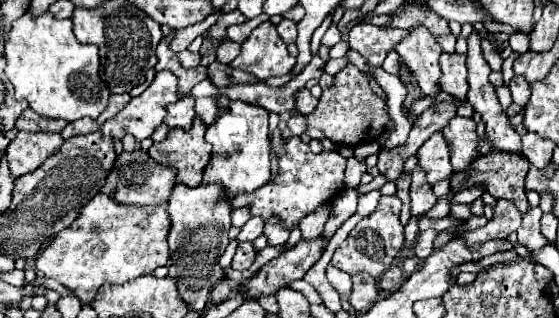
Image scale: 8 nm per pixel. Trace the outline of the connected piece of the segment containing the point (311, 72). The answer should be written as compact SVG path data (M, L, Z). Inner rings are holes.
M318 54L310 60L310 64L292 78L292 82L280 86L280 88L270 88L266 84L236 84L236 86L228 86L228 88L220 88L218 92L222 96L228 96L232 100L242 100L248 104L258 104L262 108L266 108L268 112L288 112L296 108L296 92L304 88L304 84L310 78L320 78L320 74L324 72L324 60L318 58Z

